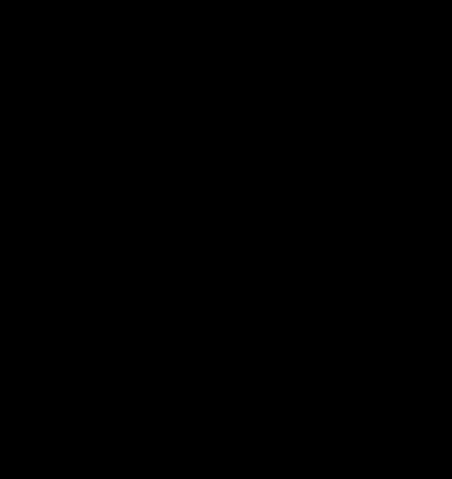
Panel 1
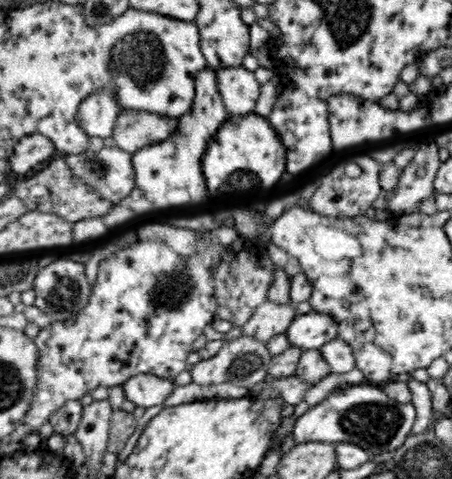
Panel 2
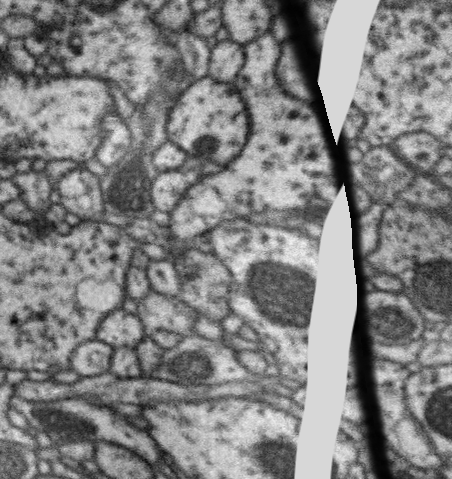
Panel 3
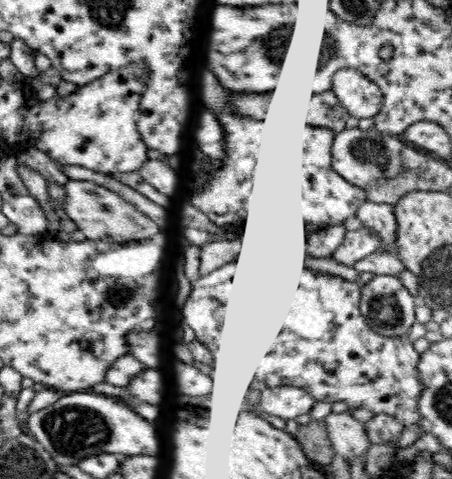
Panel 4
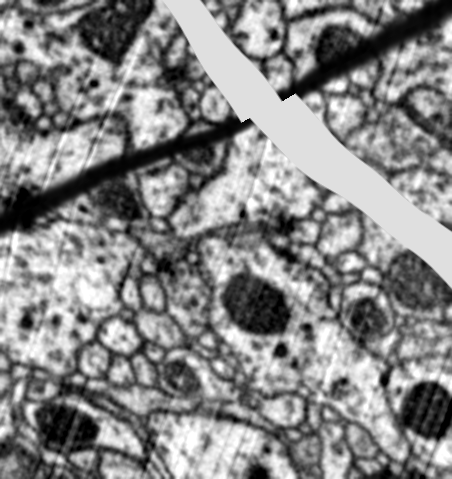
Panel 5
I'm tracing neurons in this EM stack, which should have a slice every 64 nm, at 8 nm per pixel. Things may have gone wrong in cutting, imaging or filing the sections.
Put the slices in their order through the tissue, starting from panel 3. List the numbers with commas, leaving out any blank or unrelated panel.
3, 5, 2, 4

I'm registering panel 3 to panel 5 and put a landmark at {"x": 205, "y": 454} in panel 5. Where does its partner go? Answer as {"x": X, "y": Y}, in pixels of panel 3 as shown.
{"x": 226, "y": 444}

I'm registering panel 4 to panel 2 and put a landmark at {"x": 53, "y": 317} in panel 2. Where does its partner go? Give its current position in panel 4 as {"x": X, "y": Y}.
{"x": 399, "y": 335}

